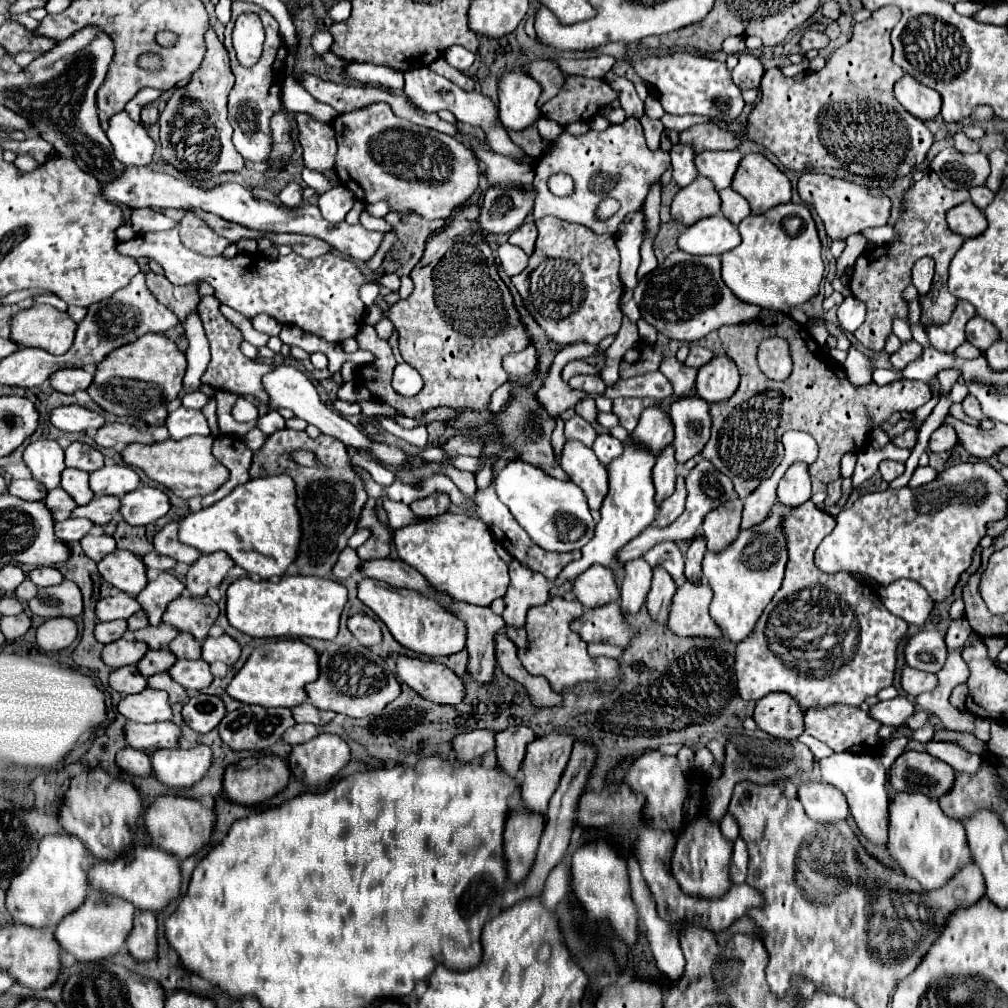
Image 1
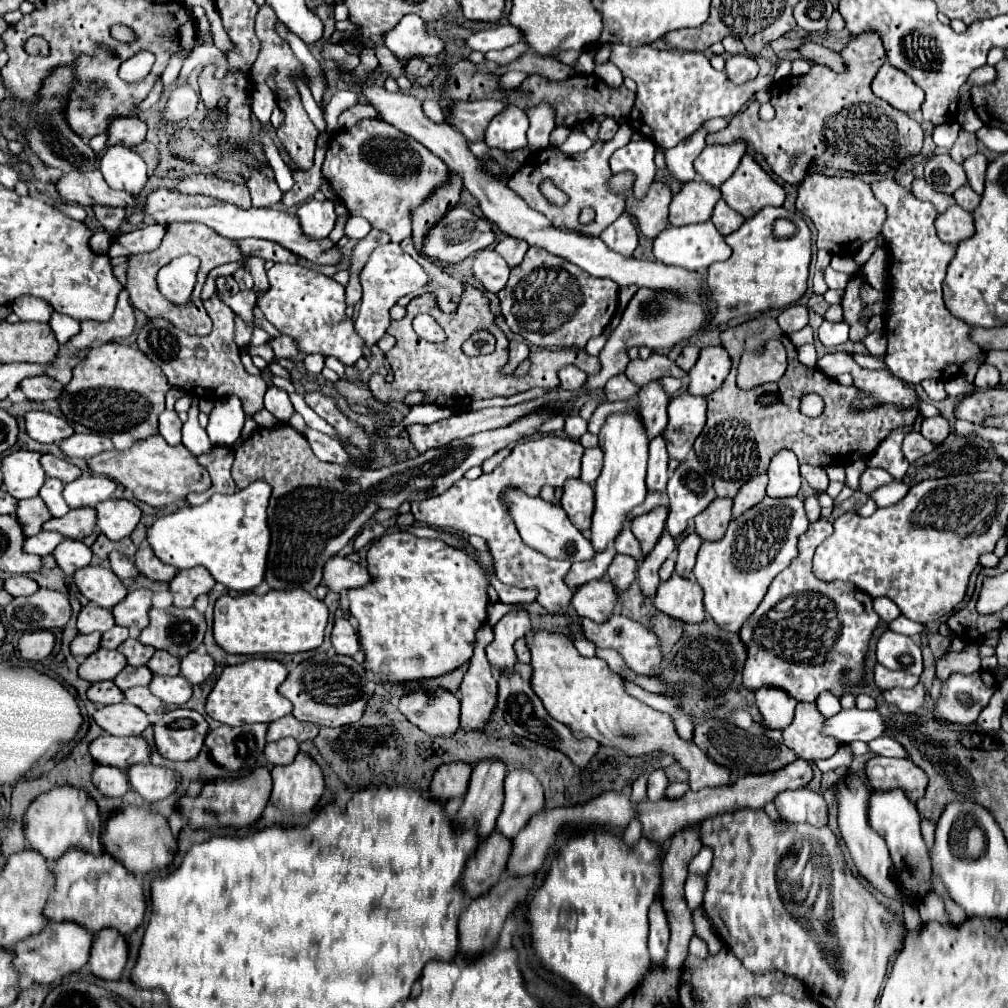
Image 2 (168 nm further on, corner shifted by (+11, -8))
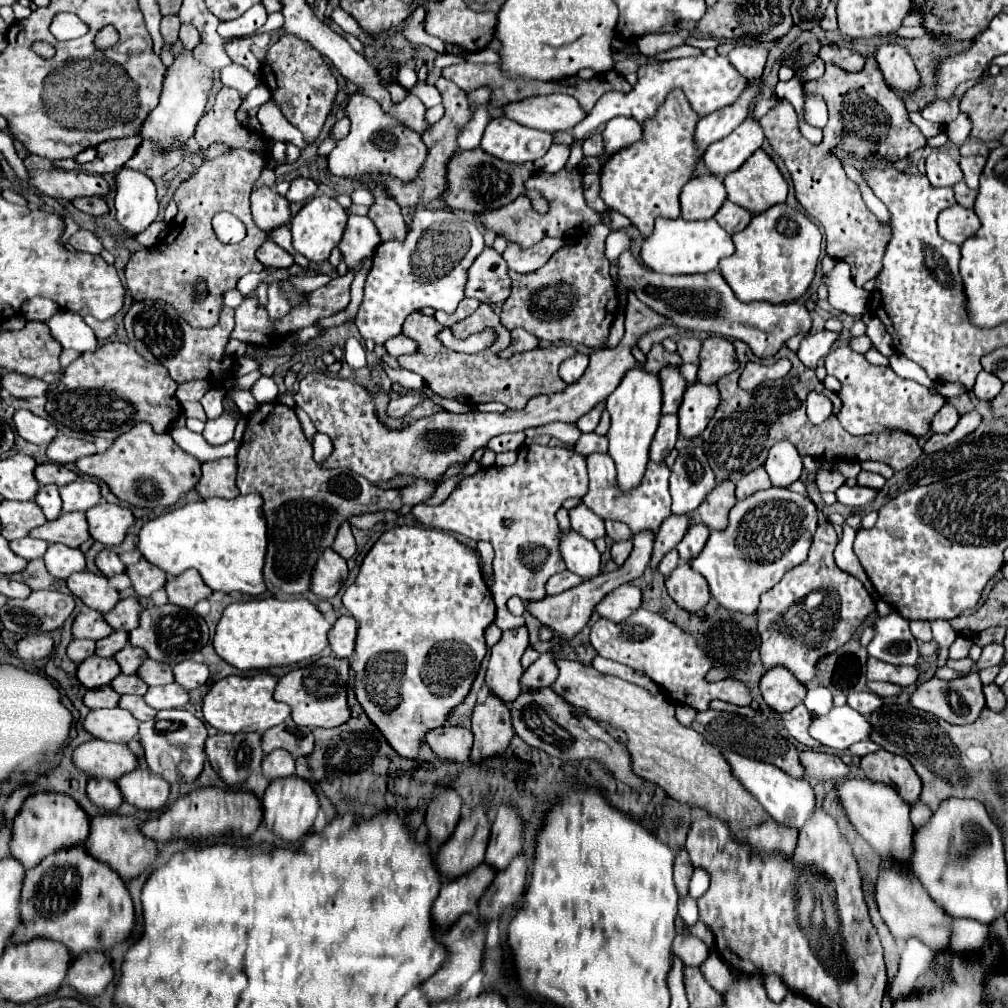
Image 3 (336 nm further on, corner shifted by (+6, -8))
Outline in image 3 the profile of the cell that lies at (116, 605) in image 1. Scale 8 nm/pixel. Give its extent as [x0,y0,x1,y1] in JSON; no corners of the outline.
[72,608,112,640]

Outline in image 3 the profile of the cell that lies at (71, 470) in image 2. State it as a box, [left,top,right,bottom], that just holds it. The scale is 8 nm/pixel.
[34,464,76,486]

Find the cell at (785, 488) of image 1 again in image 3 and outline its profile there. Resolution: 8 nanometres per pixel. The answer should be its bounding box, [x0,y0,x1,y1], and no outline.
[764,440,802,488]

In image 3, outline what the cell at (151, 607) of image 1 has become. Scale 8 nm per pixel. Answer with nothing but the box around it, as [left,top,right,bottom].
[104,598,142,630]

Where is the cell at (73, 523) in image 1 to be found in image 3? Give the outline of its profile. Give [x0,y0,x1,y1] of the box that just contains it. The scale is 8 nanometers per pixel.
[10,538,48,560]

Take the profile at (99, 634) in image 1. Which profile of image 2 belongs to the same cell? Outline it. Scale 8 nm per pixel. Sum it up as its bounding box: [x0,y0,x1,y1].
[71,632,101,656]

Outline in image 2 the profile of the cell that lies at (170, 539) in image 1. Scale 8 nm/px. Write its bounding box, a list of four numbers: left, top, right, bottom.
[135,546,177,582]

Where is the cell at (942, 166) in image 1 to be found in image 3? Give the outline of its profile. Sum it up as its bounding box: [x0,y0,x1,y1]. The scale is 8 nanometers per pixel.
[926,152,962,186]

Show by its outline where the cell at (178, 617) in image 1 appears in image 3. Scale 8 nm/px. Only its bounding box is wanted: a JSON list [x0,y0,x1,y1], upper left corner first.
[128,604,208,666]

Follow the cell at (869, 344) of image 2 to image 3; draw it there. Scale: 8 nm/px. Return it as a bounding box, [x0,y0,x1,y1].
[848,336,872,354]

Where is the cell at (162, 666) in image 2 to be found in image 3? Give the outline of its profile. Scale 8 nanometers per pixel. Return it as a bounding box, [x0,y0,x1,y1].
[136,658,172,686]

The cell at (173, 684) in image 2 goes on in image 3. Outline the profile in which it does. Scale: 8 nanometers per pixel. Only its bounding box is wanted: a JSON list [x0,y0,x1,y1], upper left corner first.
[144,684,188,710]

